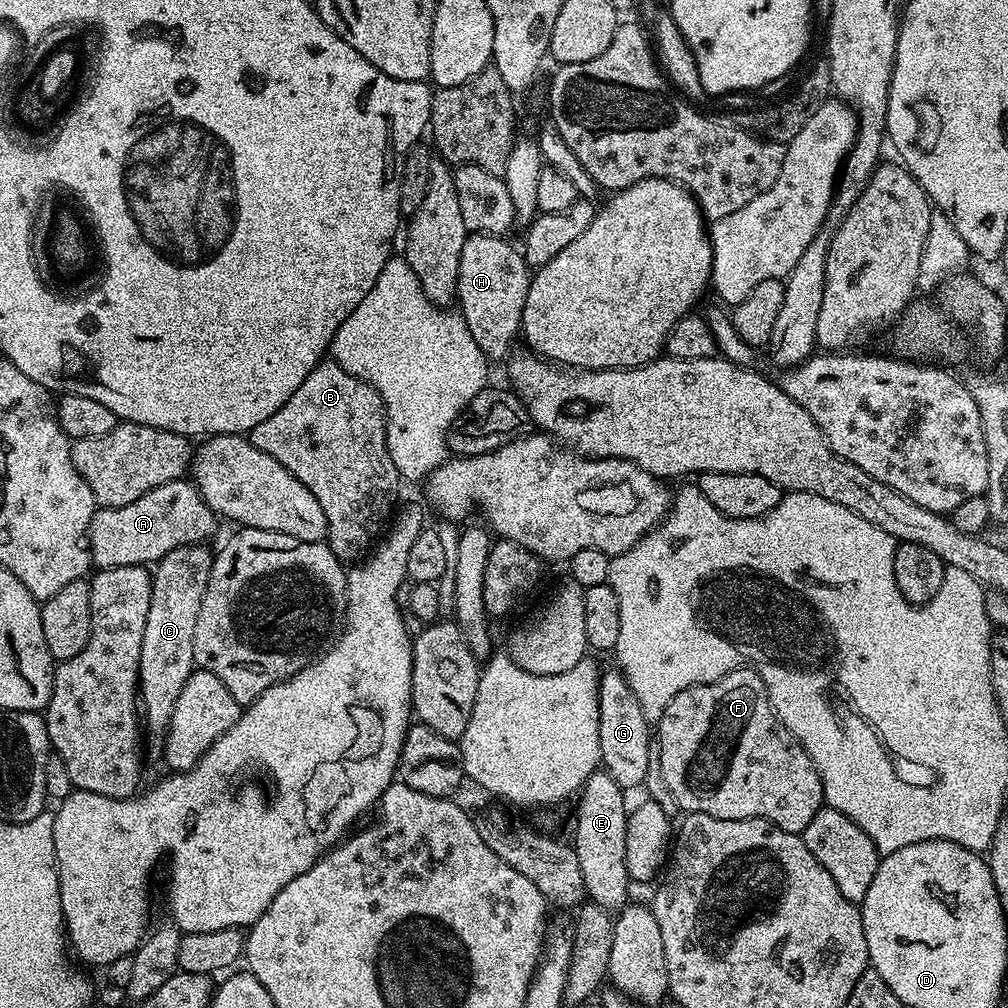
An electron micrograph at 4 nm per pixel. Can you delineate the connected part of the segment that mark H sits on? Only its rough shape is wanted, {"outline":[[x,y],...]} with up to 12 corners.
{"outline":[[473,232],[456,300],[489,362],[521,335],[533,273],[502,236]]}

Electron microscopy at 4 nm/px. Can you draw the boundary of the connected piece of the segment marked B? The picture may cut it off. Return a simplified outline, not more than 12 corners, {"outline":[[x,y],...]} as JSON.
{"outline":[[321,362],[250,433],[359,561],[400,476],[384,403]]}

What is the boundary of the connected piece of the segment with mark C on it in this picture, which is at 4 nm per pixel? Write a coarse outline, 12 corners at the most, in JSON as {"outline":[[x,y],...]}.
{"outline":[[183,544],[152,572],[138,708],[164,733],[194,670],[213,553]]}

